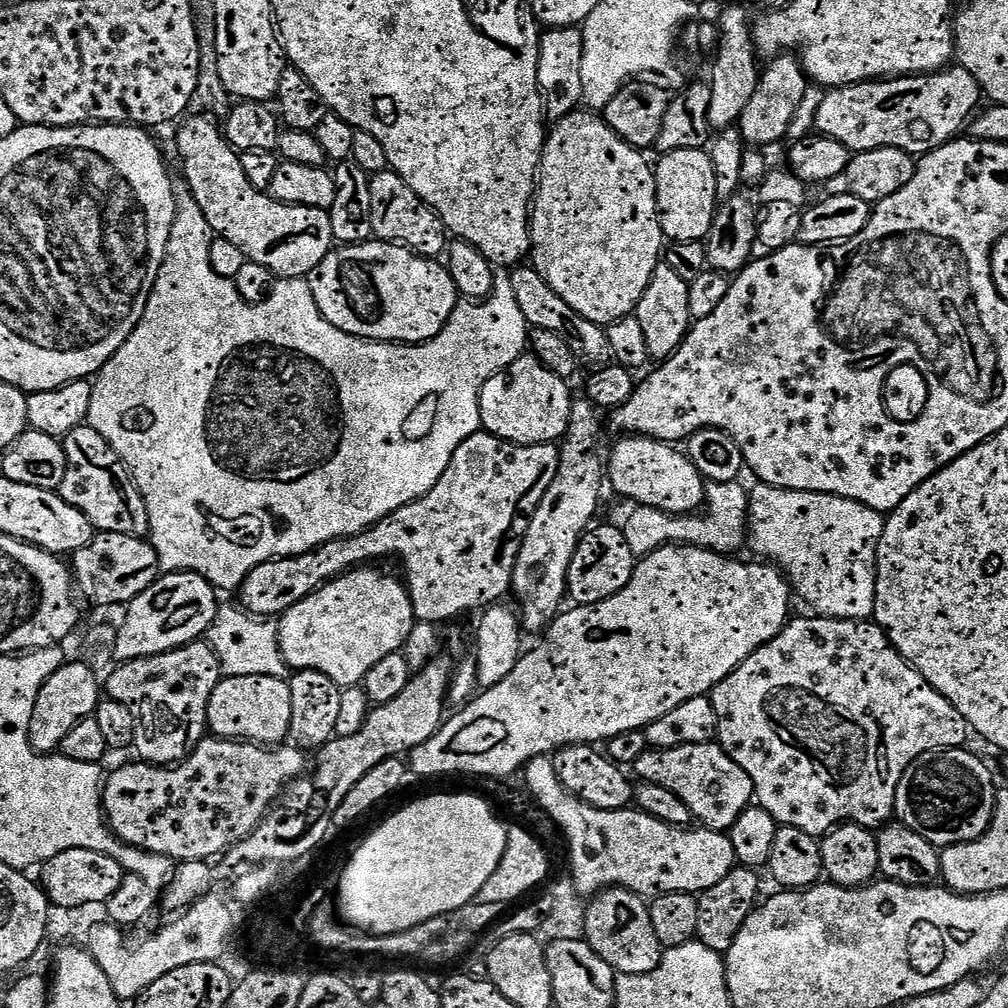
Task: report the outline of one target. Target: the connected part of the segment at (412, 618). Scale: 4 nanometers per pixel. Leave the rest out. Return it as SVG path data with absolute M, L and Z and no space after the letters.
M361 566L334 578L314 590L302 602L290 606L279 617L280 649L286 658L289 669L318 670L331 676L341 689L348 690L351 684L359 685L386 658L386 654L401 651L408 643L413 628L418 621L412 608L412 596L408 593L405 581L399 575L391 576L388 572L379 572L376 566Z

